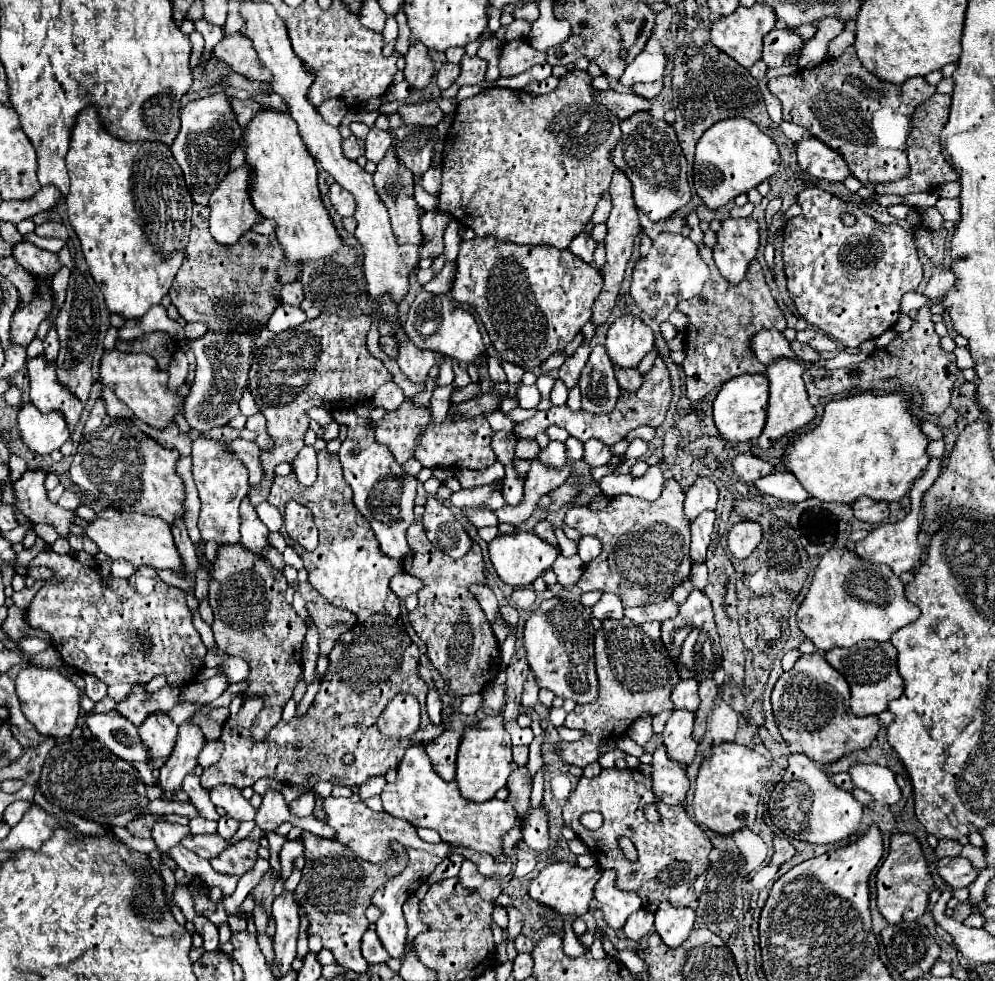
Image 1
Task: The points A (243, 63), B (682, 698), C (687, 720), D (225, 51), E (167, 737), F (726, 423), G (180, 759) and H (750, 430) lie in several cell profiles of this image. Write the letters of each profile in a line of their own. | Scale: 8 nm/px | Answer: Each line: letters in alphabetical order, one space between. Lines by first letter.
A D
B
C
E
F H
G

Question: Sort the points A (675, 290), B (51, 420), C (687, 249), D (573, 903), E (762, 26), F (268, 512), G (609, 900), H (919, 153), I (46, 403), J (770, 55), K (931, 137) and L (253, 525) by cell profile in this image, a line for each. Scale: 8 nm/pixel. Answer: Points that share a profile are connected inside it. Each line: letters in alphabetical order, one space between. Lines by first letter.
A C
B
D
E
F
G
H K
I
J
L

